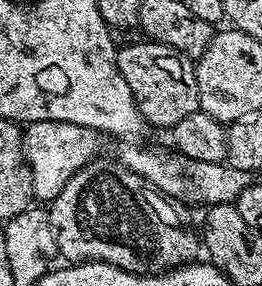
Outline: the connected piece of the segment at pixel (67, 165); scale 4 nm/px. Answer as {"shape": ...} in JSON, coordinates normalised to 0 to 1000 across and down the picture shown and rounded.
{"shape":[[[141,423],[88,458],[88,556],[118,598],[118,664],[137,699],[191,703],[324,573],[389,545],[397,476],[374,458],[279,437],[263,423]]]}

